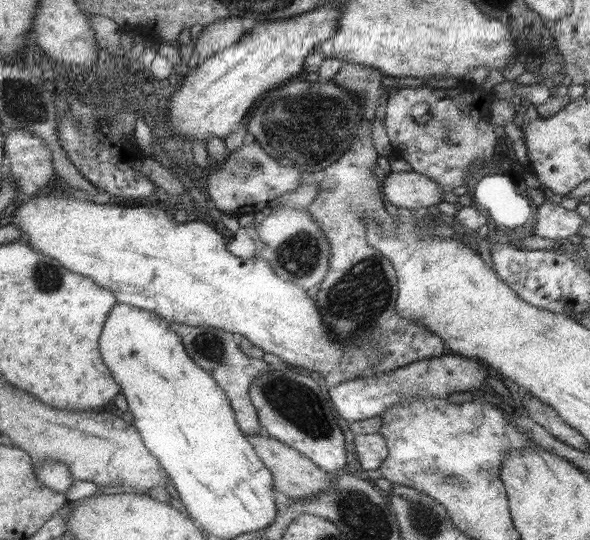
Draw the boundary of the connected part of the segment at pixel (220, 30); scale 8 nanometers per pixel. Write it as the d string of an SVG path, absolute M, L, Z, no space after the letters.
M233 16L208 24L203 27L193 43L195 54L199 61L205 60L209 55L235 44L244 32L239 19Z

